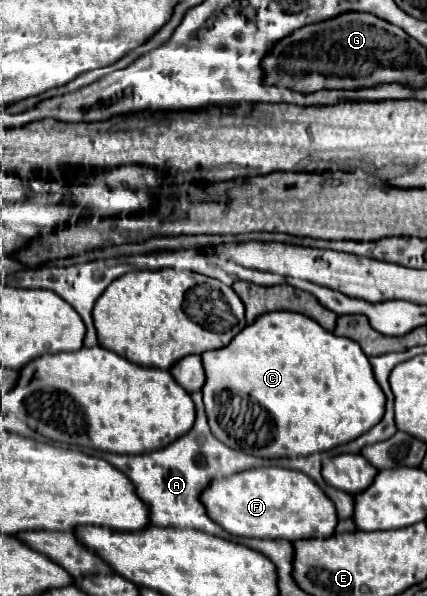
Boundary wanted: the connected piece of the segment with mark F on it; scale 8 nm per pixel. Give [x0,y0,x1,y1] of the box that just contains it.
[200,467,338,541]

